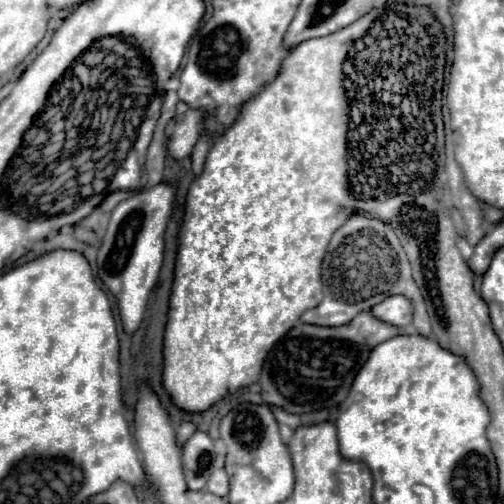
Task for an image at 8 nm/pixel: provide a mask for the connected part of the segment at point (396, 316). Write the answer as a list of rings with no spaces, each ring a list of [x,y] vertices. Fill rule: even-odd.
[[[389,296],[381,304],[371,308],[371,314],[385,322],[391,324],[399,330],[405,330],[411,326],[411,304],[405,296]]]

